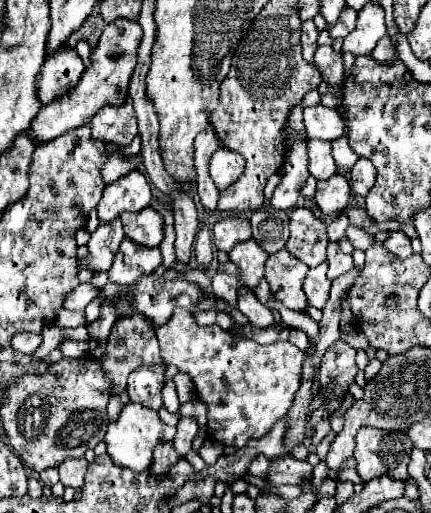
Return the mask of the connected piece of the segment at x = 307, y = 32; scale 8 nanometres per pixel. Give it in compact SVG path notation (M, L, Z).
M305 20L301 26L301 46L303 46L303 60L313 62L313 54L317 48L317 28L313 20Z

